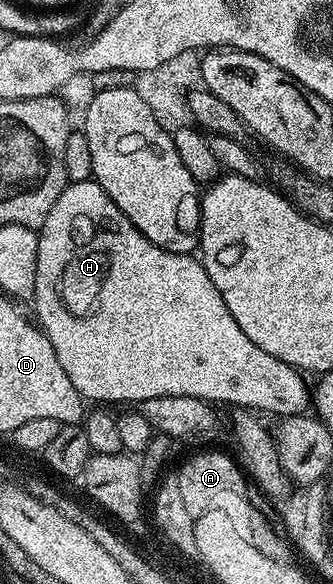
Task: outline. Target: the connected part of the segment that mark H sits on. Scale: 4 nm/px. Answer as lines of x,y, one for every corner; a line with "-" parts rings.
95,180
69,182
38,235
34,318
54,344
58,364
81,398
92,404
139,404
162,396
194,396
209,404
225,402
228,408
275,416
303,414
309,409
310,386
304,383
305,375
270,352
262,352
238,328
238,320
230,316
230,308
226,308
222,292
214,288
203,261
192,254
163,250
146,240

